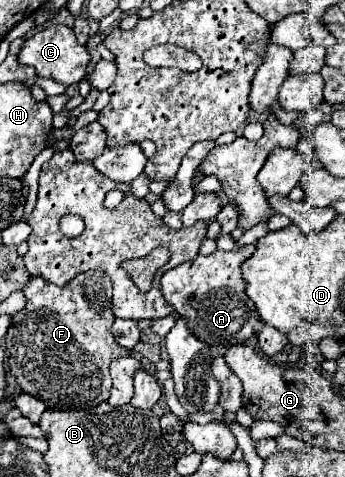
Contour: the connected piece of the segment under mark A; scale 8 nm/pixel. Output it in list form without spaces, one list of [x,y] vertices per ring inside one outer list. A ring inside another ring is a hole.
[[[246,245],[238,251],[216,251],[208,257],[194,257],[190,263],[182,263],[162,275],[162,295],[164,299],[174,307],[174,311],[188,321],[188,329],[192,335],[196,335],[200,341],[214,345],[214,347],[230,347],[230,345],[242,345],[246,343],[254,333],[256,325],[260,321],[254,303],[246,297],[246,281],[242,279],[240,265],[254,253],[254,245]]]

